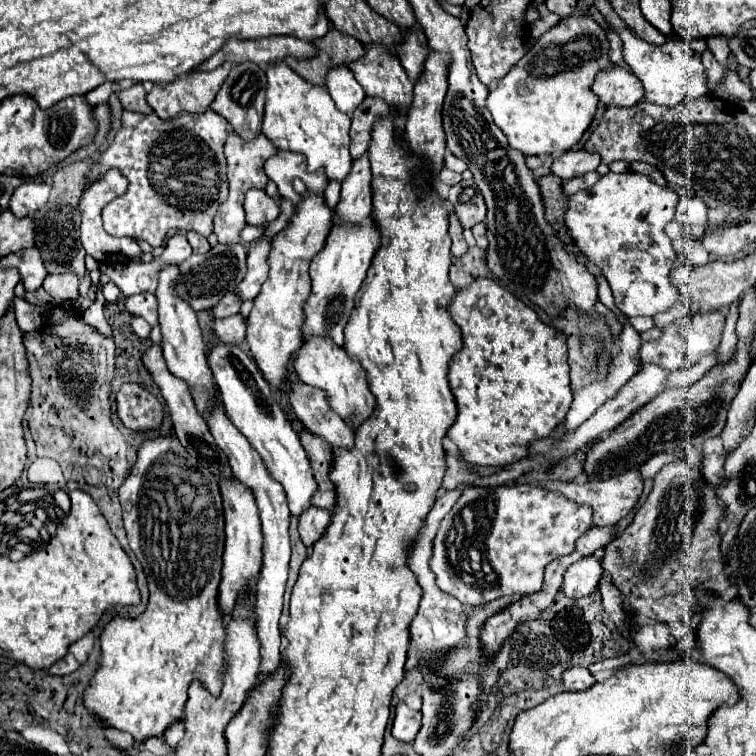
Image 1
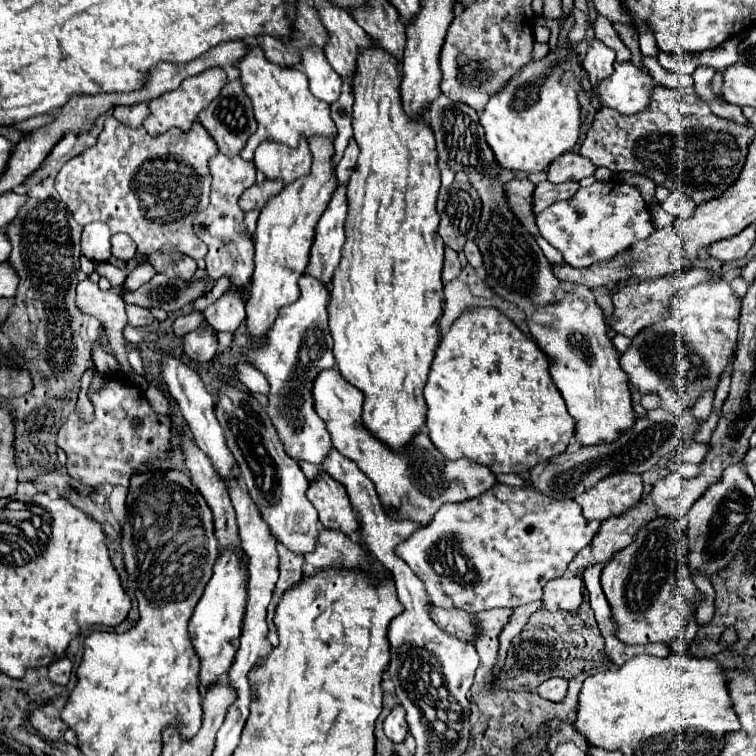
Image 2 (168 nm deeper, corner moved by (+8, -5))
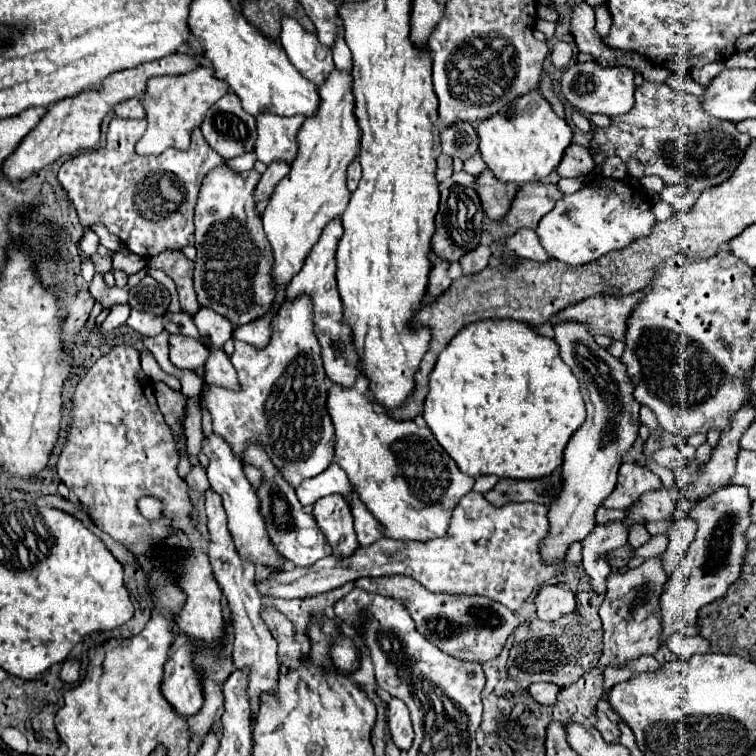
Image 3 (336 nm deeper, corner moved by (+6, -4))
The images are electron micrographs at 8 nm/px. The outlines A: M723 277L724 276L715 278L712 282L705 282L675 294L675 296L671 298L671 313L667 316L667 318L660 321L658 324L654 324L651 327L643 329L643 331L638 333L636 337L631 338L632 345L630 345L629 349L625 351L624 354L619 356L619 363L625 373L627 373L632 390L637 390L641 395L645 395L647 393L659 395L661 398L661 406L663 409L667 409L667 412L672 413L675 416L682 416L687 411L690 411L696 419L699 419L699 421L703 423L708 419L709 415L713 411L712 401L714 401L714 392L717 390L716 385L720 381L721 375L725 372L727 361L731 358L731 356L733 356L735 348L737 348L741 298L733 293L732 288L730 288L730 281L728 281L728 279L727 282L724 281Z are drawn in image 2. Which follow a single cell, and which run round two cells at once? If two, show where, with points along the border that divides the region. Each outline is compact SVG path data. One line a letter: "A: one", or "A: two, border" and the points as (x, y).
A: two, border (715, 387), (709, 387), (699, 395), (689, 406), (690, 410)

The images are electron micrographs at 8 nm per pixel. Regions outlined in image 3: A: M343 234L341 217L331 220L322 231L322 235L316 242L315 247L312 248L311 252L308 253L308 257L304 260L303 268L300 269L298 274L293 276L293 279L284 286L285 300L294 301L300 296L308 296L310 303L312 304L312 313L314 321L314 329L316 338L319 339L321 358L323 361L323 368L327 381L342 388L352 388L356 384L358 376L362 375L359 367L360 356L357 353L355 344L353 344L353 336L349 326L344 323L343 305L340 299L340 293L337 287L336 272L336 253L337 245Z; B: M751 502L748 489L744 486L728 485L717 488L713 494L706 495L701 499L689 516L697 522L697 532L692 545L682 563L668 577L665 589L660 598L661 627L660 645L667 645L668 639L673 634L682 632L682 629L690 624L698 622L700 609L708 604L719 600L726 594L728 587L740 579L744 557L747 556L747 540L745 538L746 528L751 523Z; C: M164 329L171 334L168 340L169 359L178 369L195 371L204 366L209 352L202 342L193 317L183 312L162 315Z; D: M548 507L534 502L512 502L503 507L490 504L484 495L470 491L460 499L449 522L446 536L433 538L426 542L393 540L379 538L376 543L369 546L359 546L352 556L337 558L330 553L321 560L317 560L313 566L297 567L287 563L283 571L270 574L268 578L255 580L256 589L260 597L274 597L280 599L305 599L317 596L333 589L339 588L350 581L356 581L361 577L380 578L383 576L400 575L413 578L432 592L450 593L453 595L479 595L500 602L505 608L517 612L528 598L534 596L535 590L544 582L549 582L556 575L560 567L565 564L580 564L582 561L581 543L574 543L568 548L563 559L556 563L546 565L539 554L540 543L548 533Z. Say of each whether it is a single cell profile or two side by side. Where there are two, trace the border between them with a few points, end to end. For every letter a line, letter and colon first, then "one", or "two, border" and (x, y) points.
A: one
B: one
C: two, border (171, 335), (183, 333), (201, 341)
D: one

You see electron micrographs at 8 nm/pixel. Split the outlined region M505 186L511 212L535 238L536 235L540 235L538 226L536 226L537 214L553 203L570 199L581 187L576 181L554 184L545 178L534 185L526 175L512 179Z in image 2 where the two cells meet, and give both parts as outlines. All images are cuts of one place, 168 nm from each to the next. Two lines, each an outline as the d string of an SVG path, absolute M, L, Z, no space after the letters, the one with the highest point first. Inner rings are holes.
M522 175L512 179L505 186L507 201L511 207L511 212L518 217L520 223L536 238L536 235L540 235L538 226L536 226L537 214L533 211L536 184L534 185L526 175Z
M542 178L541 182L536 184L536 190L534 190L534 213L539 214L550 205L553 205L553 203L570 199L578 191L579 187L581 186L576 181L554 184Z

